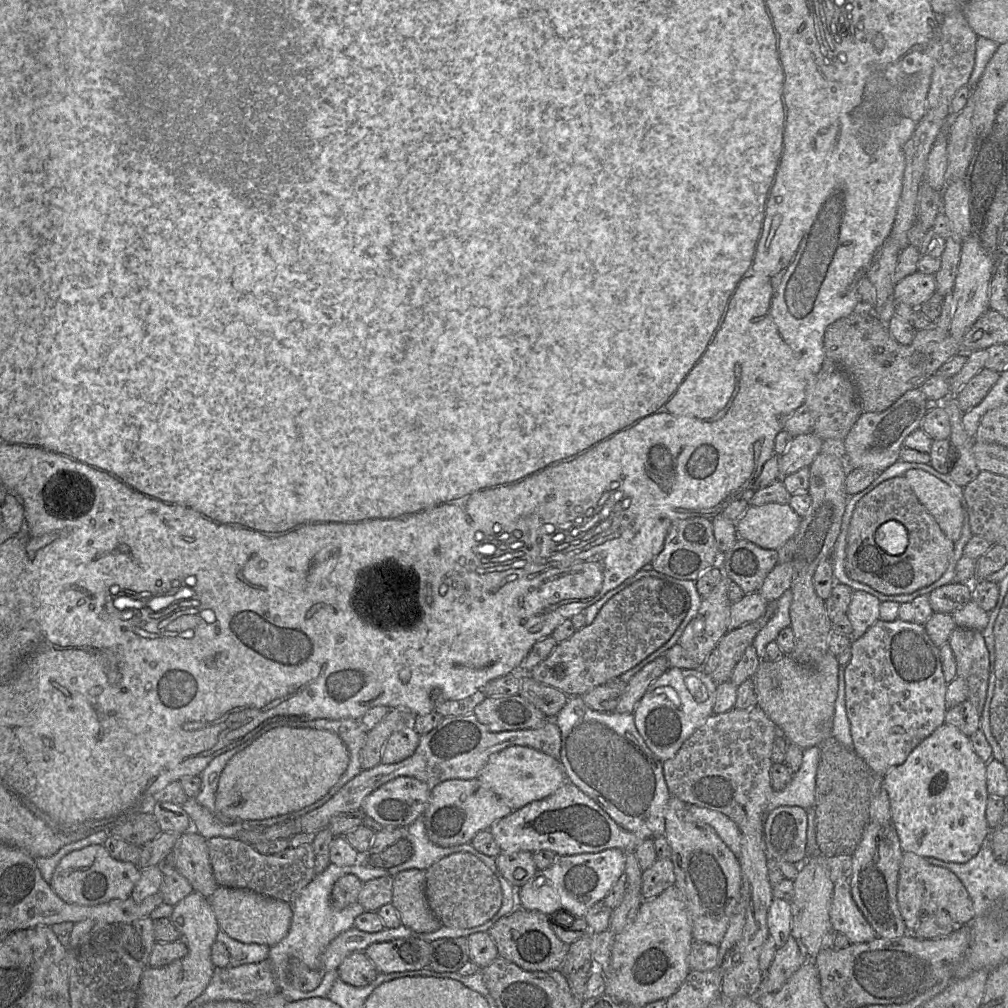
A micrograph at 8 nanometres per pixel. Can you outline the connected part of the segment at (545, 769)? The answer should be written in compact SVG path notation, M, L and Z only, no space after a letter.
M520 745L507 747L491 755L479 772L477 779L512 810L550 796L567 781L559 759L534 748Z

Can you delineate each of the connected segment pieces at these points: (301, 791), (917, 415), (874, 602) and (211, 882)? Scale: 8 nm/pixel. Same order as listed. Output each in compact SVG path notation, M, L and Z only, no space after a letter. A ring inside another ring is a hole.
M291 722L268 730L236 753L222 770L215 813L242 820L262 820L300 810L328 793L347 769L349 750L334 732Z
M915 388L904 393L882 412L862 413L844 440L847 467L881 473L898 461L904 440L921 427L923 418L929 410L929 404L922 390Z
M862 590L853 591L846 616L853 631L851 642L860 638L878 619L881 601L874 595Z
M195 830L181 834L172 848L175 870L191 884L193 891L209 899L218 888L215 881L207 840Z

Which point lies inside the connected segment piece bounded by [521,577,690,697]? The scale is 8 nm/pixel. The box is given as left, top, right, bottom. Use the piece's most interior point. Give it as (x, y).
(633, 624)

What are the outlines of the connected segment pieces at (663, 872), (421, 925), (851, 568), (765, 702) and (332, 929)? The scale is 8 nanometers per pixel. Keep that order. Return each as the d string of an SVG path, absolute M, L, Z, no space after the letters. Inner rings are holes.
M670 858L657 859L641 875L641 893L643 900L657 897L667 888L675 885L674 866Z
M409 869L394 876L392 904L398 910L403 925L417 933L433 932L443 925L431 911L426 899L426 870Z
M904 476L890 478L856 504L847 533L845 571L849 578L872 587L884 595L910 594L937 581L954 555L955 542L939 527L920 503ZM894 520L905 526L908 545L900 555L890 555L875 540L877 529Z
M827 652L817 665L802 665L790 655L778 661L760 660L753 675L757 706L767 717L782 729L788 743L793 743L805 750L820 746L832 736L834 705L838 691L837 657Z
M361 855L361 860L354 865L338 866L336 864L330 863L329 866L323 872L321 872L320 874L317 874L314 877L314 879L291 902L289 902L292 907L293 917L292 917L292 922L291 922L288 934L279 943L270 947L269 956L267 959L272 964L272 974L273 974L273 977L276 978L277 985L278 985L278 980L285 981L286 960L292 955L298 955L309 968L313 970L320 970L323 973L322 957L328 945L338 935L354 927L355 919L360 914L366 912L365 908L358 902L352 905L349 905L342 910L335 910L330 905L330 895L335 882L340 877L349 873L355 874L356 876L358 876L363 881L363 883L379 877L390 875L390 873L388 872L388 869L377 868L377 867L368 865L366 863L366 855Z

